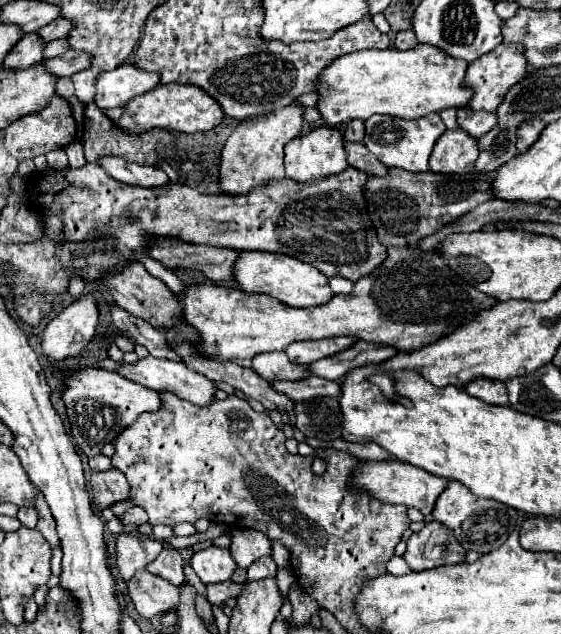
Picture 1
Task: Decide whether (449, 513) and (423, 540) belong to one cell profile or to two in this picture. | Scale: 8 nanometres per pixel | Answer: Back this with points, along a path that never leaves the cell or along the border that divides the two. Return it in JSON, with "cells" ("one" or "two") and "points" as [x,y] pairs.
{"cells":"two","points":[[435,520],[437,522],[443,523],[446,527],[449,527],[453,531],[454,537],[456,537],[458,543],[460,543],[460,545],[467,552]]}

